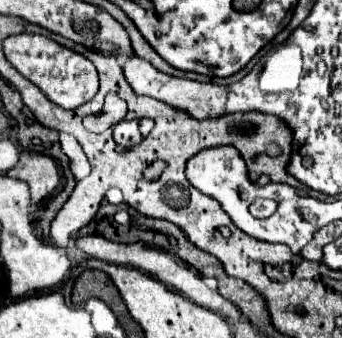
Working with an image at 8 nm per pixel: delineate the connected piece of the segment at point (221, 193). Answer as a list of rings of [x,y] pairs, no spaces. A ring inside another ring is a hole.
[[[232,144],[204,148],[198,154],[194,154],[186,162],[186,178],[202,194],[208,194],[210,198],[218,200],[220,206],[226,210],[226,214],[232,218],[232,222],[236,226],[240,226],[240,230],[244,230],[252,238],[258,238],[258,240],[264,240],[264,242],[286,244],[294,254],[298,254],[302,250],[302,246],[308,242],[308,228],[304,228],[300,232],[300,240],[296,240],[296,226],[284,226],[284,216],[270,216],[264,218],[264,220],[256,220],[250,214],[249,206],[254,201],[254,199],[251,199],[250,174],[248,174],[248,168],[244,164],[244,160],[240,160],[238,150]]]

